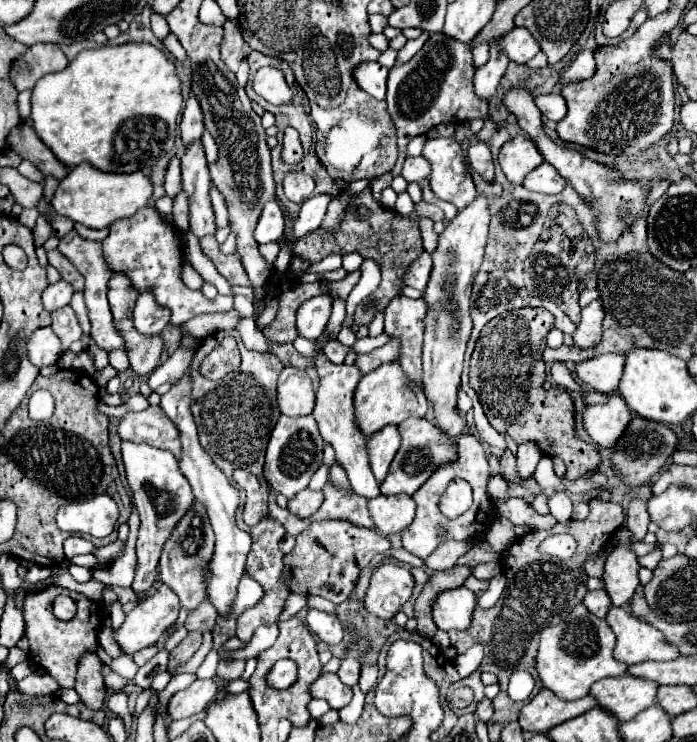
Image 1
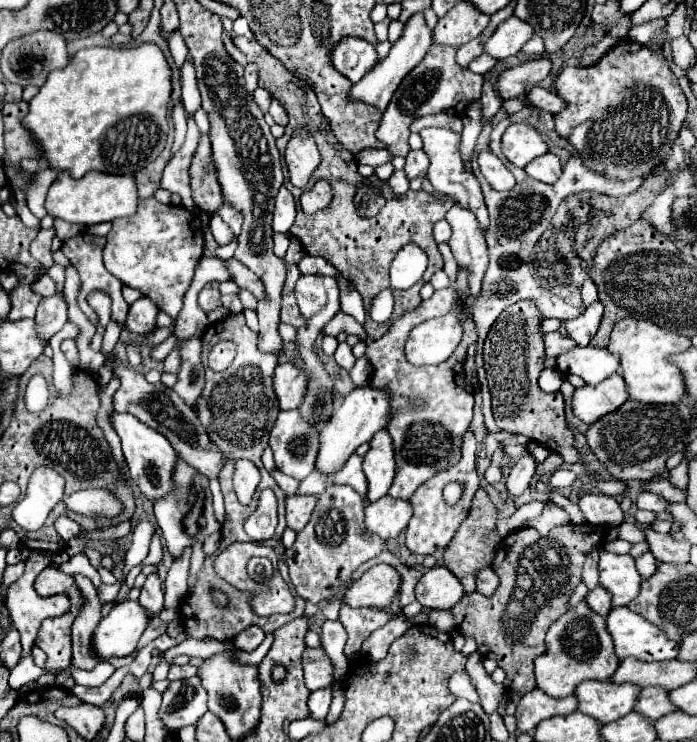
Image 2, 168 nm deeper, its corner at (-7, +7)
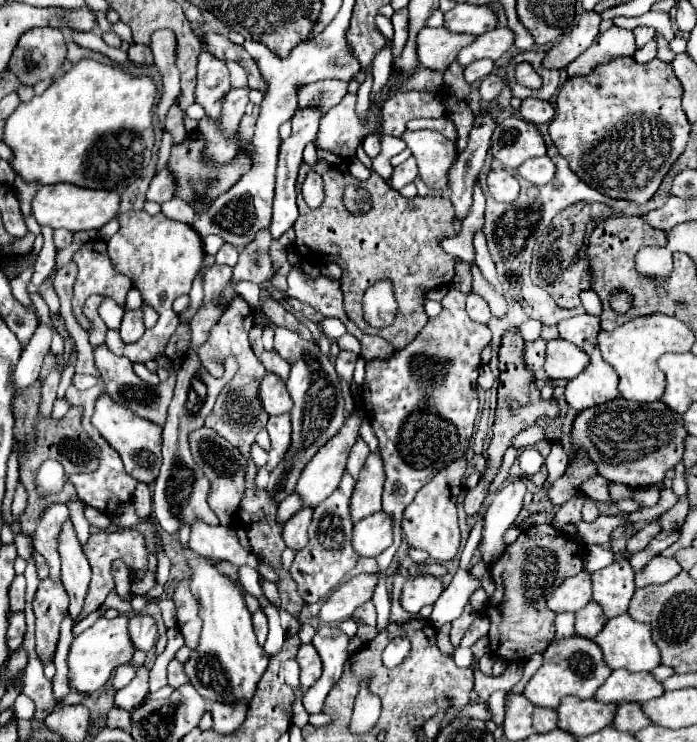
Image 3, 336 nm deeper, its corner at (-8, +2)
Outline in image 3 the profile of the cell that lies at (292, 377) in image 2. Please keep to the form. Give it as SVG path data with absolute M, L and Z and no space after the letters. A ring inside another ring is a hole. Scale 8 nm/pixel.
M276 374L264 376L264 380L258 386L258 398L270 416L290 412L292 408L292 398L286 390L286 384L280 378L276 378Z

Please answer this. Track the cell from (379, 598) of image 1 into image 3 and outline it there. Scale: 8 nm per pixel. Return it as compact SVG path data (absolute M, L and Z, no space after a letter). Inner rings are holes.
M358 574L350 578L348 582L340 584L322 602L318 618L326 624L334 624L334 622L352 618L354 610L372 598L376 582L378 582L376 574Z

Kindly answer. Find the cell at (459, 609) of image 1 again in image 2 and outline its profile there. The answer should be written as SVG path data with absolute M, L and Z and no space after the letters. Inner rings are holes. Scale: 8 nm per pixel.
M435 565L423 573L415 587L417 601L427 609L447 609L451 611L465 595L459 579L445 567Z

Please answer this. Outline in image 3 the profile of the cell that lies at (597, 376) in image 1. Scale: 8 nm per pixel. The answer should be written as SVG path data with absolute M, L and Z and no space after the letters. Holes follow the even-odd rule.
M556 338L546 342L546 362L544 372L552 380L576 378L588 366L588 354L578 346Z

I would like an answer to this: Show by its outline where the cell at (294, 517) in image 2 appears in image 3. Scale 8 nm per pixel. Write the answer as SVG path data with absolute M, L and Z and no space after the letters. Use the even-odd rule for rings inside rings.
M298 510L286 524L284 524L284 532L282 538L286 542L288 548L292 548L294 552L302 550L308 544L308 526L312 520L312 510Z

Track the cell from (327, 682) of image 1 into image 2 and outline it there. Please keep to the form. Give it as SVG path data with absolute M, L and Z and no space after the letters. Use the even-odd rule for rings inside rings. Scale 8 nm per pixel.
M305 649L303 653L303 671L305 671L305 685L309 691L331 687L333 665L323 649Z

